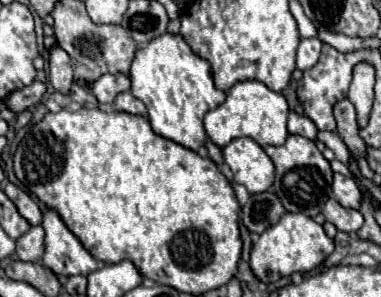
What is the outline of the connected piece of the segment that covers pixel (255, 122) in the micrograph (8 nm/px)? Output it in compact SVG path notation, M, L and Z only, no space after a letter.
M248 80L248 82L234 84L226 94L224 104L220 104L216 110L212 110L204 116L206 134L220 148L224 148L230 140L240 138L240 136L252 138L262 148L268 146L268 144L270 146L280 146L288 138L286 122L288 122L288 102L286 102L286 98L278 92L272 92L270 88L266 88L258 80Z

